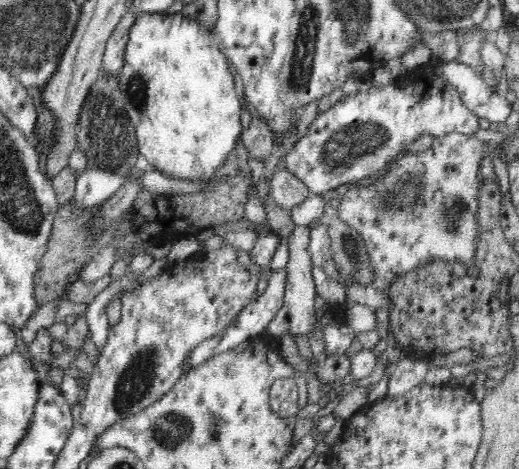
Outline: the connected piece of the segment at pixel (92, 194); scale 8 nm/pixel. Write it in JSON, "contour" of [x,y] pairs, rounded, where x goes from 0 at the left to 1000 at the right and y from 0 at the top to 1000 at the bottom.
{"contour":[[[260,356],[241,375],[202,362],[166,360],[146,377],[141,431],[148,443],[164,446],[187,439],[210,424],[249,380]]]}

